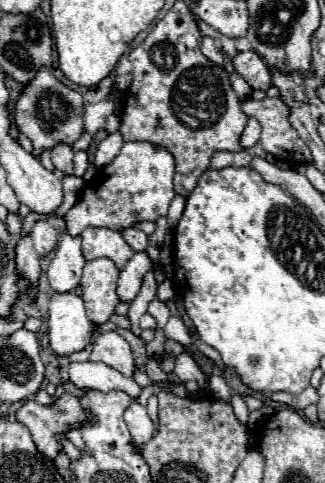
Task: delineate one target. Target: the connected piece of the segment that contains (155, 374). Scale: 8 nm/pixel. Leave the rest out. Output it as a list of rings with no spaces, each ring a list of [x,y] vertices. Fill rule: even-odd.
[[[149,358],[145,365],[146,374],[155,382],[169,382],[169,375],[163,372],[154,358]]]

